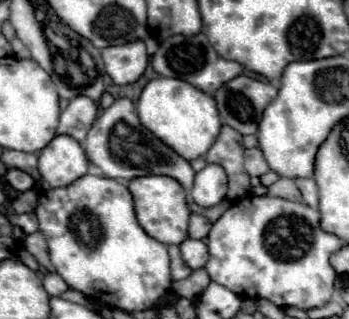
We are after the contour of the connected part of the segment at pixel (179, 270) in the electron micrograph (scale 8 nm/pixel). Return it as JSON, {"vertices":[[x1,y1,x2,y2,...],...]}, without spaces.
{"vertices":[[169,246,169,256,171,256,171,276,173,276,173,280,189,278,193,270,183,262,179,246]]}

